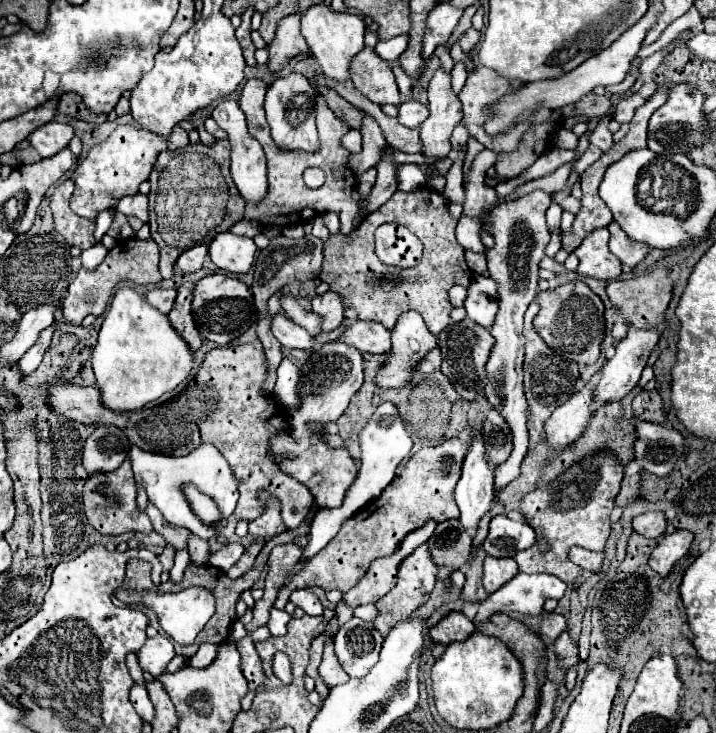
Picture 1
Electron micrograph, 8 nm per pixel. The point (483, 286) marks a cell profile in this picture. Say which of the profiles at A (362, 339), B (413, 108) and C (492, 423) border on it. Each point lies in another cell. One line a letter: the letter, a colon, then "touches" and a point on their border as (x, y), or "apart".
A: apart
B: apart
C: apart

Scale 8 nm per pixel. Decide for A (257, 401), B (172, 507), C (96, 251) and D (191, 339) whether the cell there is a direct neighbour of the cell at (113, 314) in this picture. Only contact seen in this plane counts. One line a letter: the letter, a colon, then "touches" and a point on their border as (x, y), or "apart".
A: touches (110, 409)
B: apart
C: apart
D: touches (178, 334)

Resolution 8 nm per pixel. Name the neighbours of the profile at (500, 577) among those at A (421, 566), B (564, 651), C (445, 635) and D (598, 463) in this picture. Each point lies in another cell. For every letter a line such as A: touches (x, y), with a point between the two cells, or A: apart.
A: apart
B: apart
C: apart
D: touches (516, 564)

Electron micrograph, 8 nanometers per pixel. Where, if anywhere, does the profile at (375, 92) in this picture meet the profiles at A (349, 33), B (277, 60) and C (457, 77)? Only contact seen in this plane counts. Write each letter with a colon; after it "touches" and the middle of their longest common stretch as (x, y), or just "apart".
A: touches (351, 60)
B: apart
C: apart

